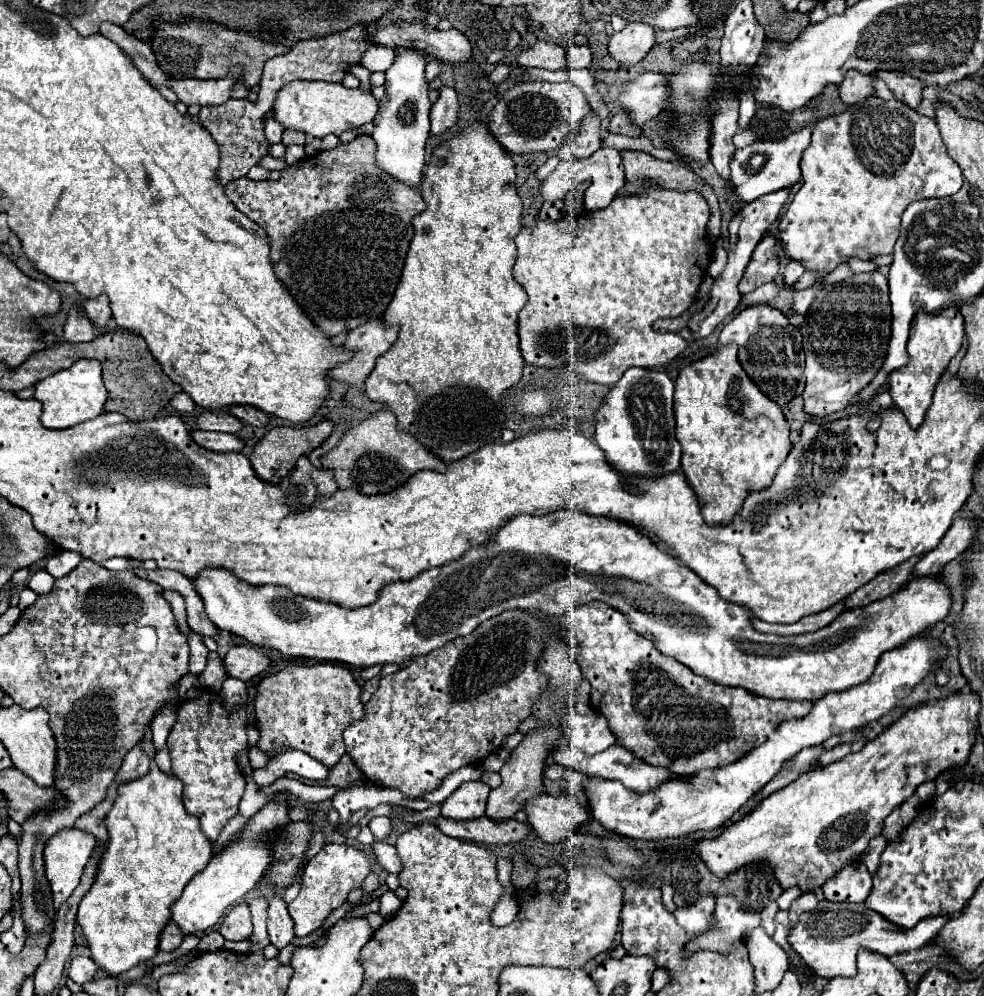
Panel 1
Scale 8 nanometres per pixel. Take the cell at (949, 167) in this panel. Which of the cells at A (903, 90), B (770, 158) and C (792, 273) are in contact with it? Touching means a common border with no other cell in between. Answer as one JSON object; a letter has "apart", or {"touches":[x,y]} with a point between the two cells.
{"A":{"touches":[905,103]},"B":{"touches":[805,149]},"C":{"touches":[799,263]}}

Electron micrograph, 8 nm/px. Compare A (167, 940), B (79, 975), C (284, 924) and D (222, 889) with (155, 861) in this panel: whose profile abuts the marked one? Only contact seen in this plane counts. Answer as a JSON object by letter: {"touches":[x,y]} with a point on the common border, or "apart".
{"A":{"touches":[160,933]},"B":{"touches":[94,962]},"C":"apart","D":{"touches":[186,885]}}

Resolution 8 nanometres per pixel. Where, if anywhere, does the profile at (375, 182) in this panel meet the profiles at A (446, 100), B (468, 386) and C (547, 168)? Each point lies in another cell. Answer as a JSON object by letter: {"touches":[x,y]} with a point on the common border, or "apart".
{"A":"apart","B":{"touches":[408,248]},"C":"apart"}

